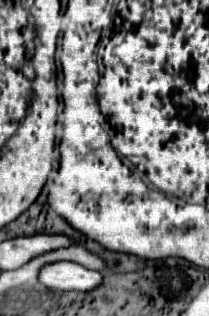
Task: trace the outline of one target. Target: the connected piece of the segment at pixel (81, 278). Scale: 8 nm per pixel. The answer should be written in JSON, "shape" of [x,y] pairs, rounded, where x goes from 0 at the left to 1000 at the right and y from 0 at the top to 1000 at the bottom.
{"shape":[[[263,829],[225,835],[196,867],[187,892],[254,918],[368,918],[368,924],[435,924],[493,899],[493,867],[426,854],[388,835],[349,829]]]}

